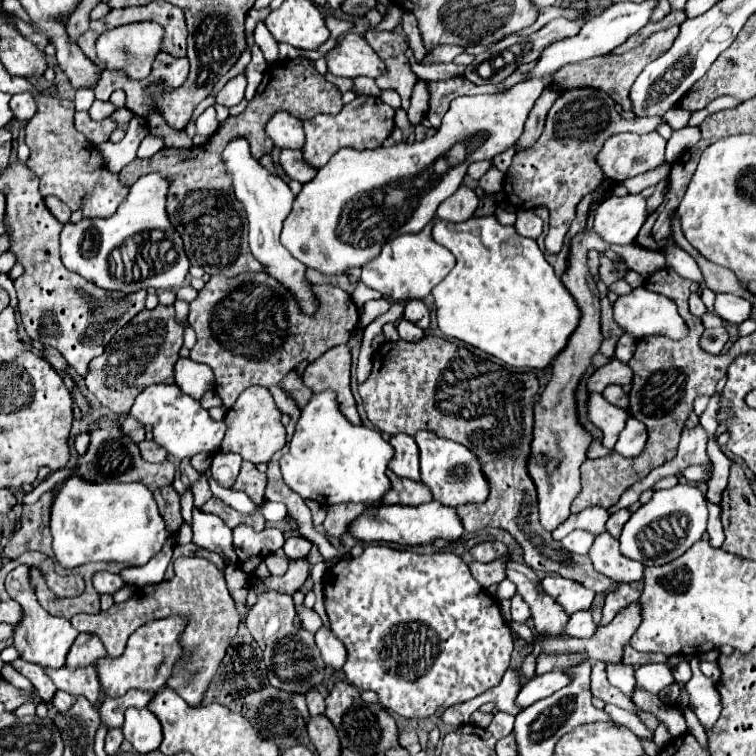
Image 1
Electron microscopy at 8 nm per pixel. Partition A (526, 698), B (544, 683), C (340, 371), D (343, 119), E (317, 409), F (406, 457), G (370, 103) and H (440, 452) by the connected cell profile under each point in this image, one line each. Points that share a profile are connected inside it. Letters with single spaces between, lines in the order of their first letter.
A B
C
D G
E
F
H

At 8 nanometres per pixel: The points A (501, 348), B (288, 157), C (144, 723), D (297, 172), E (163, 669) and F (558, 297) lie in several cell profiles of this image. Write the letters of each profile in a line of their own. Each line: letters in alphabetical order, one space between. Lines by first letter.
A F
B D
C
E

